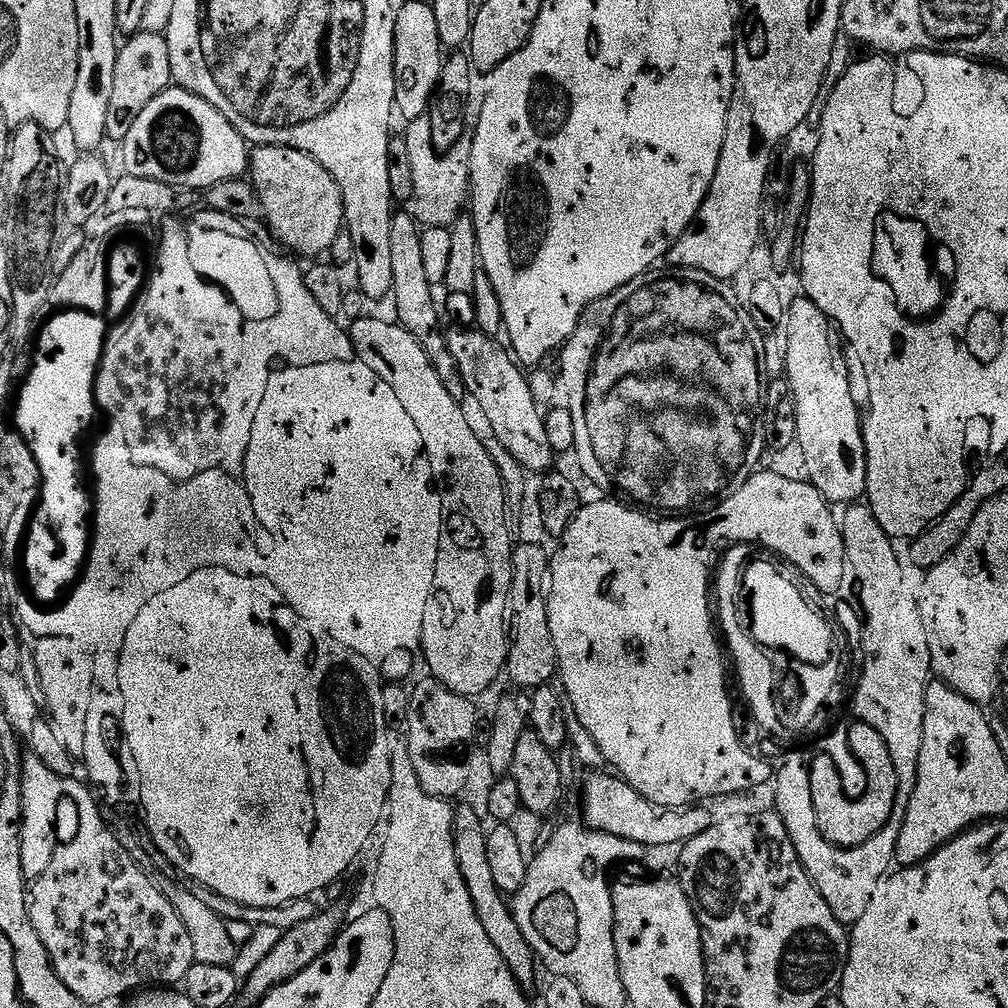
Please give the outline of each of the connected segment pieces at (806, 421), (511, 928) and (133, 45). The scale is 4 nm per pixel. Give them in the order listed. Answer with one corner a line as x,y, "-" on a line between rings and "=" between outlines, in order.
797,295
796,301
787,305
786,331
788,340
784,344
784,367
790,390
794,394
794,406
798,414
798,434
795,447
800,448
804,459
807,479
823,494
833,506
852,506
866,493
866,473
864,473
864,452
860,452
860,432
856,432
856,408
848,400
848,384
844,384
844,368
836,360
836,348
828,340
828,328
824,328
824,316
820,316
818,306
807,296
=
459,806
453,813
453,832
455,834
455,857
462,871
463,880
470,891
471,901
474,902
475,913
486,931
490,942
502,956
504,966
511,979
525,991
530,992
536,982
538,959
526,937
522,934
513,911
494,881
494,872
490,867
487,829
479,814
470,806
=
137,32
119,45
115,63
114,90
111,91
105,134
109,141
123,142
134,127
138,114
173,83
170,70
170,46
159,32

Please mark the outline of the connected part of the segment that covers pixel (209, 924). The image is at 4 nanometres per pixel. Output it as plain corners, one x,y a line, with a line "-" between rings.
119,824
115,827
114,831
122,848
130,854
130,858
134,858
135,864
138,865
147,876
152,877
152,881
156,887
158,887
158,890
162,891
163,896
170,902
172,907
174,907
174,910
177,911
179,918
182,919
182,924
186,927
186,934
189,935
190,942
193,943
196,963
210,966
222,965
224,967
229,967
233,964
238,946
233,942
233,939
230,938
227,921
223,920
214,910
193,896
189,887
185,885
182,887
176,884
177,881
173,877
160,874
156,861
154,862
142,844
144,842
141,840
139,833
130,830
128,824

